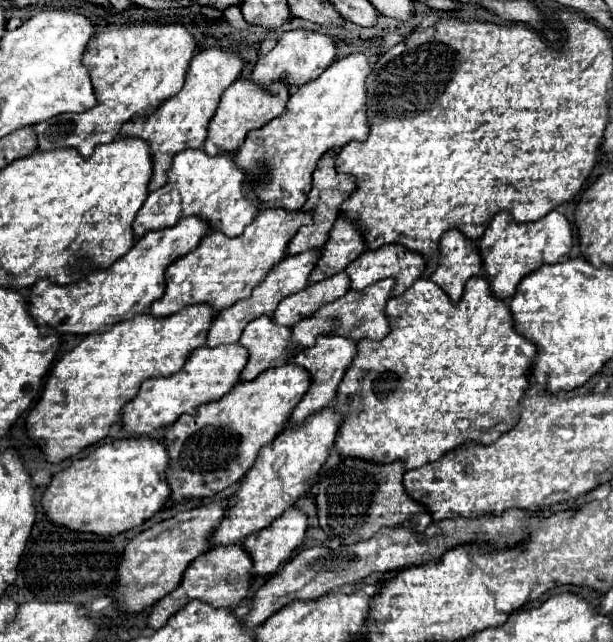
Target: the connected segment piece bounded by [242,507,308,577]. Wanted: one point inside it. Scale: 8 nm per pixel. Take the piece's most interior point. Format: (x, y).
(268, 549)

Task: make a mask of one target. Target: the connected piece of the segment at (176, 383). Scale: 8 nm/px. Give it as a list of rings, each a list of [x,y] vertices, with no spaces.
[[[238,343],[220,345],[214,349],[208,347],[196,349],[178,373],[168,377],[158,377],[158,379],[154,377],[142,383],[140,393],[122,407],[124,431],[130,435],[150,435],[160,427],[172,425],[182,413],[190,413],[198,405],[220,399],[238,383],[238,375],[244,369],[246,361],[248,361],[248,353]]]

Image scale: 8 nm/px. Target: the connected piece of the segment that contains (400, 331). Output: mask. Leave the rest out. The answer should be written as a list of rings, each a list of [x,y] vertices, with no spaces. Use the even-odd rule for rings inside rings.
[[[420,277],[400,297],[386,303],[386,317],[390,333],[382,341],[358,341],[358,353],[350,369],[346,369],[332,403],[346,417],[334,443],[342,459],[358,457],[374,463],[402,461],[406,471],[418,469],[470,441],[488,445],[492,439],[480,437],[494,425],[518,421],[518,401],[528,389],[528,373],[536,357],[536,347],[516,333],[508,303],[492,297],[486,277],[472,277],[458,305],[452,305],[436,283]]]

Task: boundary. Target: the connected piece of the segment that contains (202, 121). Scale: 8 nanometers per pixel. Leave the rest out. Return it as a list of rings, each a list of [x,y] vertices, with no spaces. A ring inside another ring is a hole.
[[[222,49],[200,51],[192,57],[190,69],[186,71],[186,81],[180,93],[164,101],[152,115],[144,119],[132,119],[122,125],[120,135],[124,137],[142,137],[150,141],[150,153],[154,153],[154,173],[150,177],[150,191],[166,185],[166,171],[172,165],[172,157],[184,149],[200,149],[206,141],[208,121],[212,119],[222,93],[232,85],[242,71],[242,61],[236,53]]]

